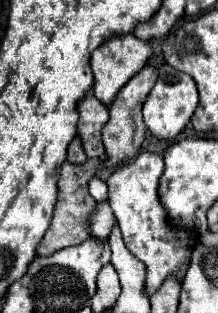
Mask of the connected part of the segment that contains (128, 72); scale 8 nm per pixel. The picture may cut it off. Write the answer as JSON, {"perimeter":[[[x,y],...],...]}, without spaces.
{"perimeter":[[[133,34],[113,36],[111,40],[107,40],[91,56],[91,68],[93,68],[93,76],[95,76],[95,84],[93,84],[95,98],[99,102],[103,102],[105,106],[109,106],[115,100],[117,92],[129,82],[129,78],[133,78],[147,64],[149,56],[151,56],[151,46],[145,44],[143,40],[137,40]]]}

